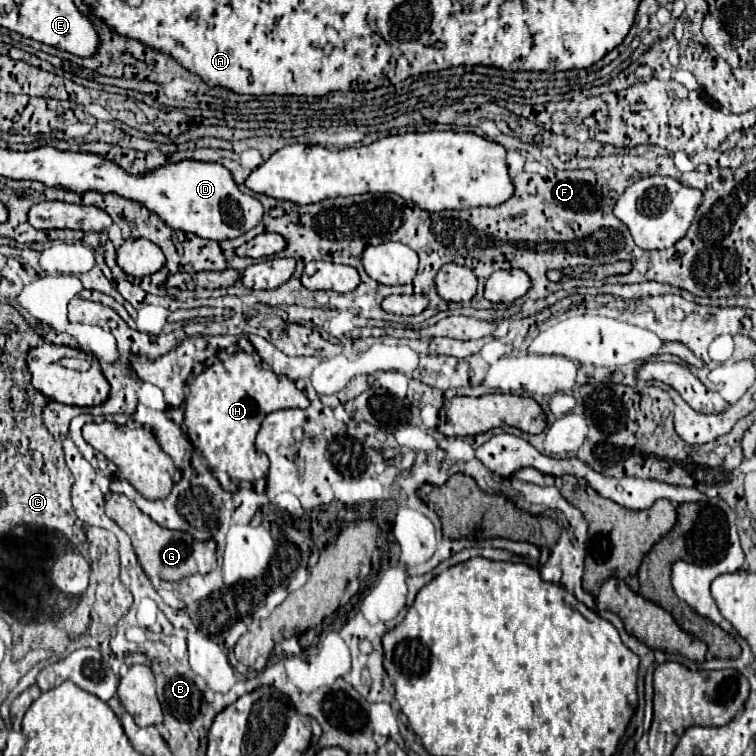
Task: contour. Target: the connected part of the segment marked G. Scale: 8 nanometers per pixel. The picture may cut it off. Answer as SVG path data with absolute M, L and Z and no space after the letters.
M109 494L105 502L105 514L115 520L131 538L137 560L147 576L159 576L169 582L177 582L189 574L197 572L197 562L193 558L193 538L187 532L165 530L157 522L153 522L147 514L143 514L135 502L131 502L123 494Z

